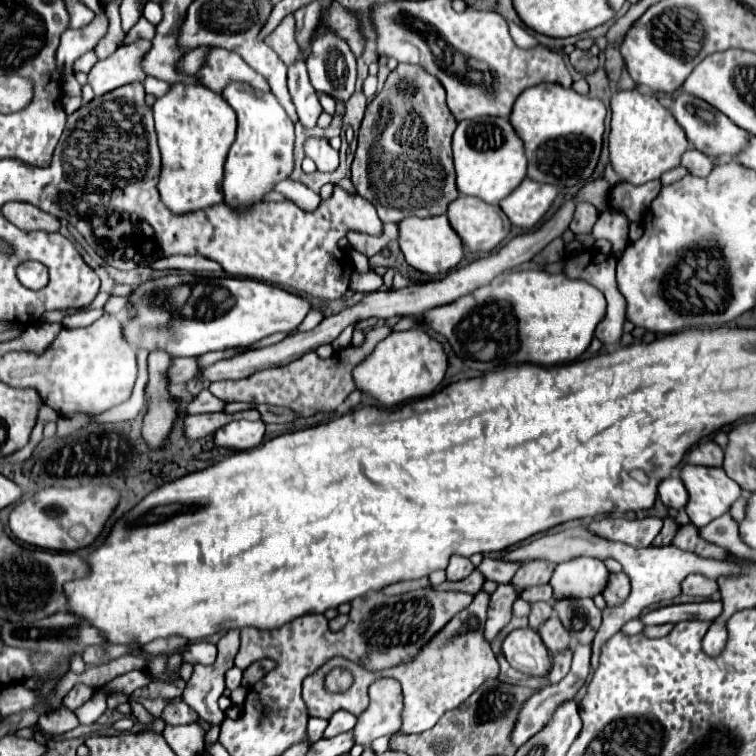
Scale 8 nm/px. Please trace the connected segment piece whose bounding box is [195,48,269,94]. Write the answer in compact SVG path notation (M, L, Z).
M211 48L207 52L207 60L203 64L203 68L195 74L195 78L203 84L209 86L213 92L221 92L229 80L243 80L249 82L261 90L269 90L265 78L261 78L253 68L249 68L241 56L229 52L229 50L221 50L221 48Z

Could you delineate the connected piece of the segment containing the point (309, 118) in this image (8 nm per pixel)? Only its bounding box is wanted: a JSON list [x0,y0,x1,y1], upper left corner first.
[289,60,323,128]

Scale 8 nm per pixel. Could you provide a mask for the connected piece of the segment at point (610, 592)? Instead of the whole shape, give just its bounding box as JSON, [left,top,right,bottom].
[603,572,631,606]

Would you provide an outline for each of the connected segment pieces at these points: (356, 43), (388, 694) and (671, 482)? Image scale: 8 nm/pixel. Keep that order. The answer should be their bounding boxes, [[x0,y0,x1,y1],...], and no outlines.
[[327,2,363,56],[353,678,401,744],[659,476,687,510]]

